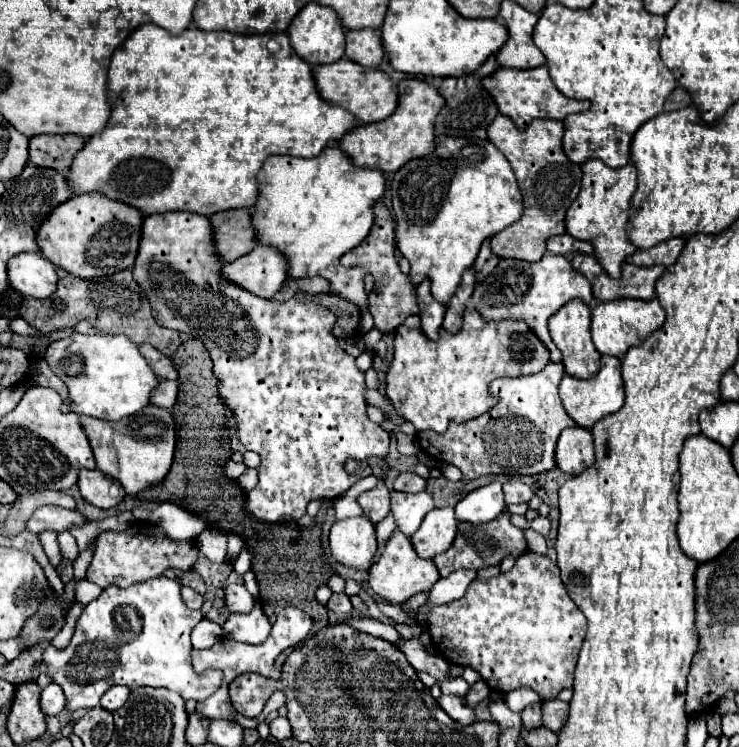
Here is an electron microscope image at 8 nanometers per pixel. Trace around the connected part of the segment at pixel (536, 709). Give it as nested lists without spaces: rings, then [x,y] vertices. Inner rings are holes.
[[[539,703],[531,705],[531,707],[525,707],[521,717],[523,717],[523,727],[525,729],[537,729],[537,727],[543,725],[541,723],[541,705]]]

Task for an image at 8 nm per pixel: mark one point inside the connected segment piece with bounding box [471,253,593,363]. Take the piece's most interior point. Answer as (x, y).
(531, 292)

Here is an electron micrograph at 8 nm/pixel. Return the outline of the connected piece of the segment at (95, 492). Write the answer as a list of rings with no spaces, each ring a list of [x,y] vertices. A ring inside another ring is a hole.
[[[81,469],[77,485],[79,485],[81,497],[99,509],[111,509],[117,503],[121,503],[121,499],[125,497],[121,483],[117,483],[117,479],[101,473],[99,469],[93,469],[93,471]]]

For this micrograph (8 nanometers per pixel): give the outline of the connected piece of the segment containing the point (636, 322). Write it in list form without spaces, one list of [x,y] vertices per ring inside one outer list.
[[[643,299],[605,301],[605,303],[599,303],[591,311],[593,343],[595,343],[599,353],[615,355],[621,359],[629,347],[643,343],[649,333],[653,333],[655,329],[659,329],[663,325],[663,321],[665,321],[665,311],[657,299],[649,299],[649,301],[643,301]]]

